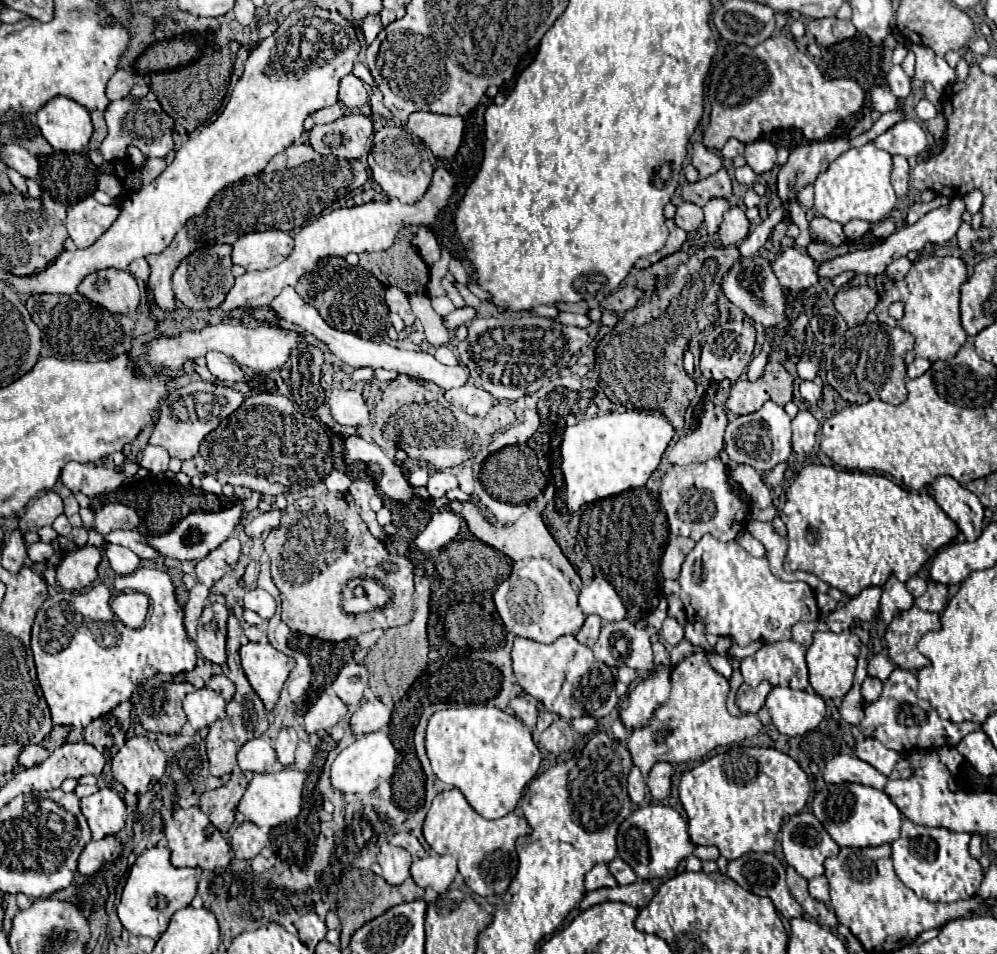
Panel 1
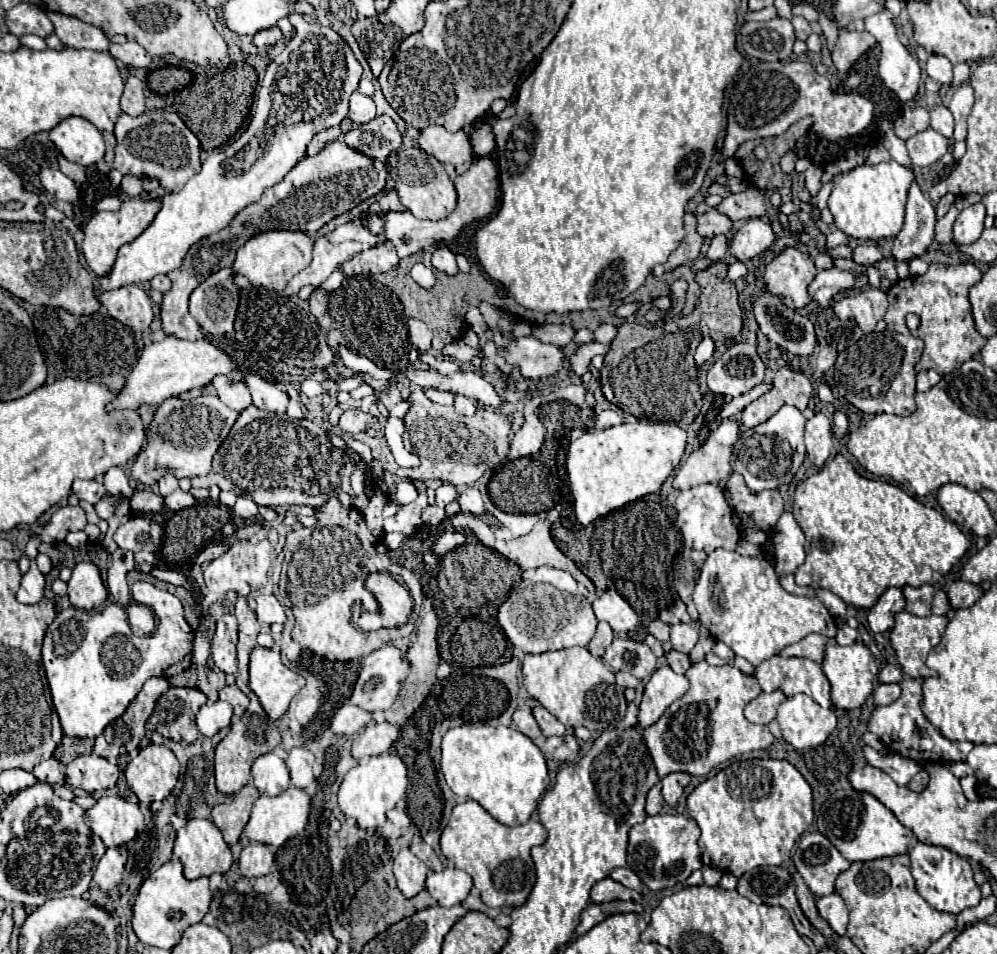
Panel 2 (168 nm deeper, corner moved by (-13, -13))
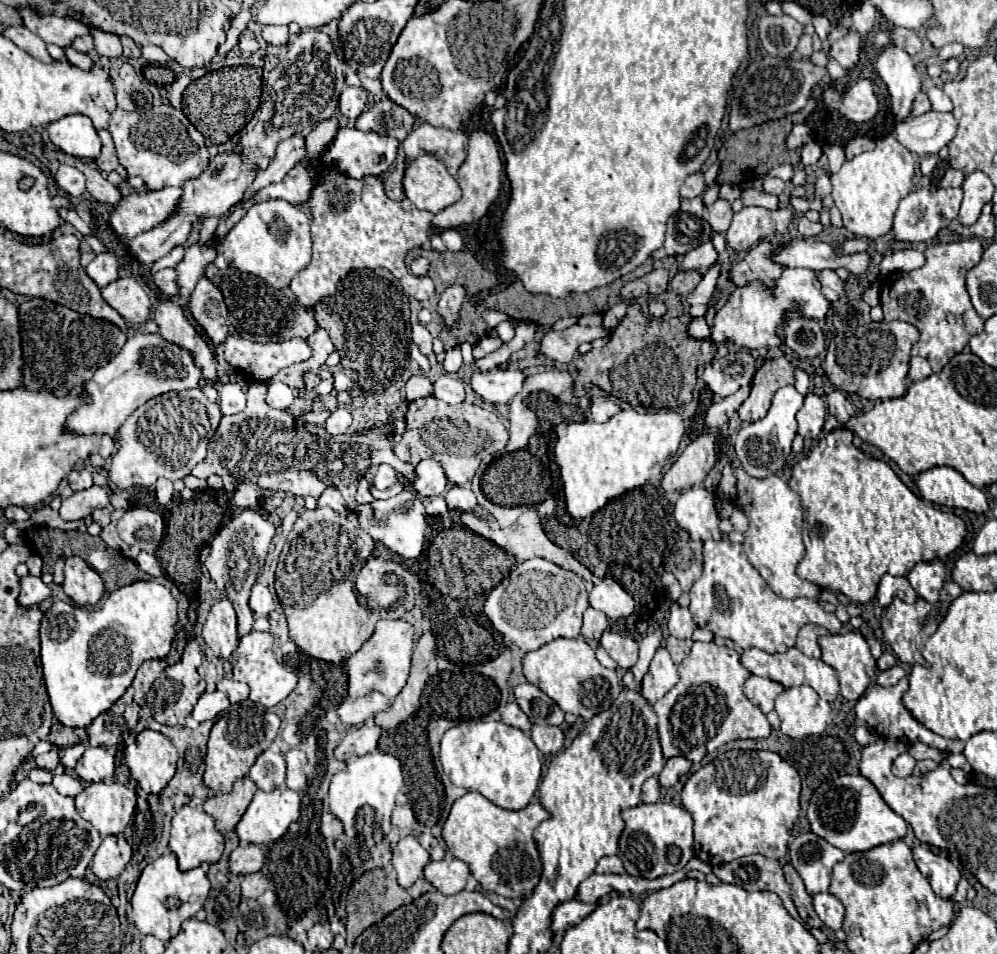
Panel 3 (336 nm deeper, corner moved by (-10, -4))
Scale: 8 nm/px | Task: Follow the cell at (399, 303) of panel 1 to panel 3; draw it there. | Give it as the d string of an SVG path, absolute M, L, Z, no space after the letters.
M415 323L413 325L413 343L421 349L421 353L423 355L429 355L433 349L431 349L431 341L433 341L433 337L431 337L431 333L425 329L425 325L421 325L421 323Z

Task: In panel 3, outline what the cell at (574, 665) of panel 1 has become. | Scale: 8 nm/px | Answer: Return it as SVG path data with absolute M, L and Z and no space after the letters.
M583 637L575 639L555 639L547 645L539 647L537 651L525 653L523 661L523 675L529 683L539 687L547 693L565 713L573 713L589 721L591 717L603 713L603 709L611 709L615 697L619 697L619 677L615 671L603 667L595 651L587 645Z

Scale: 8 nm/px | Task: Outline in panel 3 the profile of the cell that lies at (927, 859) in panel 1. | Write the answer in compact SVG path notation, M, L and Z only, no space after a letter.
M917 845L911 851L919 871L929 881L931 889L941 899L951 899L957 891L957 883L961 881L961 871L949 861L949 857L929 851L927 845Z

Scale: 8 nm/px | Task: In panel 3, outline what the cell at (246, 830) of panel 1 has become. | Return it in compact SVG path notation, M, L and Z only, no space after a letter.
M241 843L233 853L229 855L229 869L235 875L249 875L261 871L265 865L265 851L259 845L251 843Z

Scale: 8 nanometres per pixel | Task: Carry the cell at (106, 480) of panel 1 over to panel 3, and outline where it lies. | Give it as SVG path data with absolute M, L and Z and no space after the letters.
M77 467L69 473L67 477L69 485L73 491L81 491L81 489L89 489L93 485L93 477L91 477L91 469L87 467Z

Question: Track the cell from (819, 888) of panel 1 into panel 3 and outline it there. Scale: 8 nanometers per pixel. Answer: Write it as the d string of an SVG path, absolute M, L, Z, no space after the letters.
M817 893L817 895L813 895L813 907L815 907L815 913L819 915L819 919L829 929L833 929L833 931L841 929L845 907L835 895L831 895L831 893Z

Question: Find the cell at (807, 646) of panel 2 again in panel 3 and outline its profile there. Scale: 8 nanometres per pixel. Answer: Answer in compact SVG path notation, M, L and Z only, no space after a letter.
M805 625L805 627L801 627L801 631L797 635L797 643L795 643L797 649L801 649L805 655L815 657L815 659L821 657L821 649L819 649L819 643L817 643L817 639L819 639L817 629L819 629L817 625Z

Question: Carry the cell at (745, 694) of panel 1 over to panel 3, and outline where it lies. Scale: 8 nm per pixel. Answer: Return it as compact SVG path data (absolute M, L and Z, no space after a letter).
M751 675L747 681L745 681L745 695L747 699L757 705L763 713L769 713L773 709L773 701L779 693L783 693L783 685L777 683L777 681L771 681L771 679L763 679L763 677L757 677L757 675Z

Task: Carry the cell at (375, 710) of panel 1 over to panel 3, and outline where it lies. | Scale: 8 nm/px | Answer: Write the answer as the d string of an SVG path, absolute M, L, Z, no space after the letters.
M363 723L357 729L351 729L343 741L339 743L339 747L335 749L335 757L341 761L347 761L353 755L367 755L373 753L377 749L377 741L381 737L383 729L375 723Z

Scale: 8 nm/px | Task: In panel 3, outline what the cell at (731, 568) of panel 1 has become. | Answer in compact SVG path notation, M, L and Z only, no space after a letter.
M727 537L721 541L705 541L703 549L703 575L689 591L689 611L701 629L709 629L715 637L731 639L741 649L757 647L765 653L781 653L795 645L797 633L803 625L815 623L831 633L841 631L841 623L833 613L827 613L817 599L797 597L783 599L773 593L761 573L747 561L743 547L731 543Z

